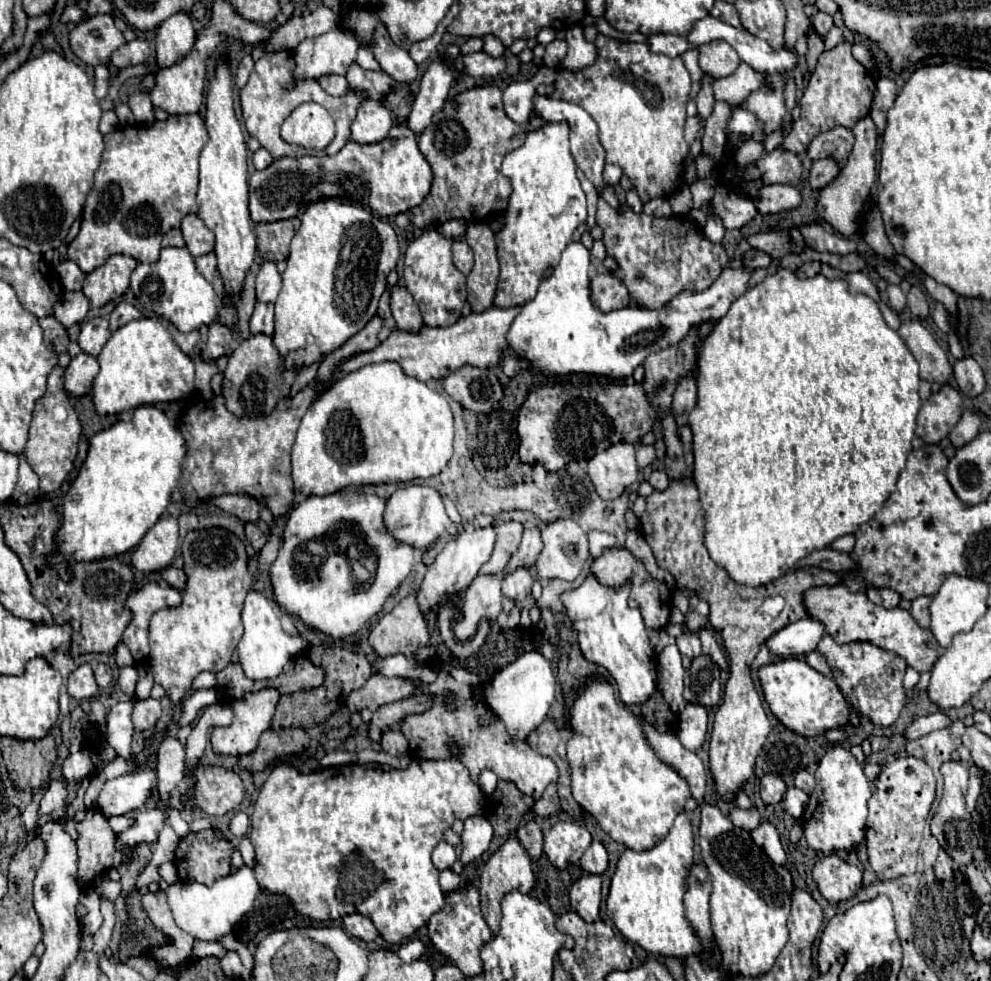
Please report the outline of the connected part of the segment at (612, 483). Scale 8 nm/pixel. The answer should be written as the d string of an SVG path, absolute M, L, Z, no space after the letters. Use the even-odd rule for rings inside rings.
M619 441L589 459L589 477L603 499L617 499L637 481L639 467L635 445Z

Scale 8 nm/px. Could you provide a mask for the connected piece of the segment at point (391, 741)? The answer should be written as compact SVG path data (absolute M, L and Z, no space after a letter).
M387 729L382 734L381 748L390 755L403 755L408 752L409 743L401 731Z

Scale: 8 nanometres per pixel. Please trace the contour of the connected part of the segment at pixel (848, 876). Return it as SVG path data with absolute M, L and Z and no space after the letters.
M837 853L827 855L813 867L813 879L827 901L847 901L861 889L863 869L847 863Z

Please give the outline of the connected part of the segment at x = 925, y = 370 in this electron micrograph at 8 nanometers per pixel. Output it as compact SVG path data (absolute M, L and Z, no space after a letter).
M905 321L899 327L899 335L917 359L921 379L927 379L929 383L947 385L949 377L953 375L953 369L947 361L945 351L937 345L931 333L919 321Z

